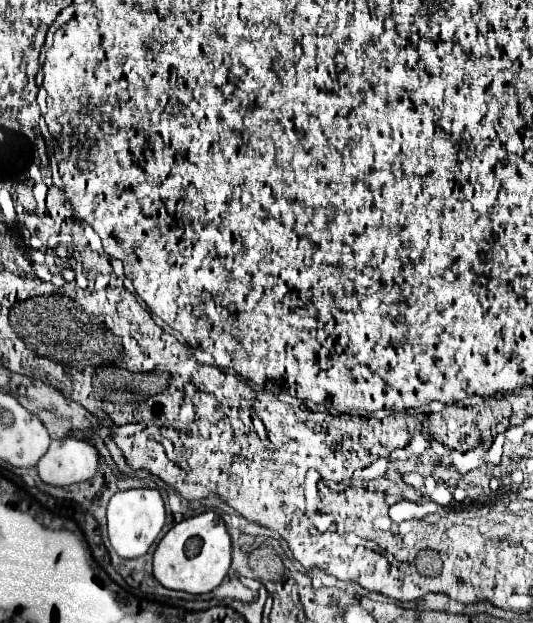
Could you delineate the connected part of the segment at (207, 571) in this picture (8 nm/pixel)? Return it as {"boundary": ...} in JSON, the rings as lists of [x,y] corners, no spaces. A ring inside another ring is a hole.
{"boundary":[[[205,512],[175,524],[161,538],[153,556],[153,574],[169,590],[205,594],[215,590],[223,582],[229,564],[231,564],[231,538],[227,534],[225,522],[215,512]]]}

